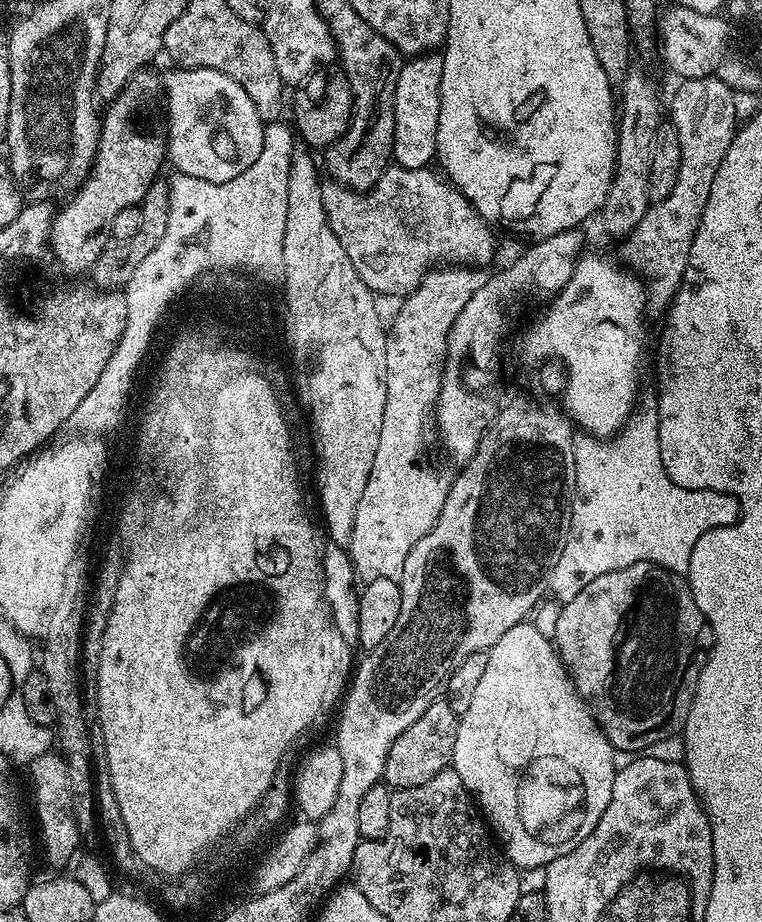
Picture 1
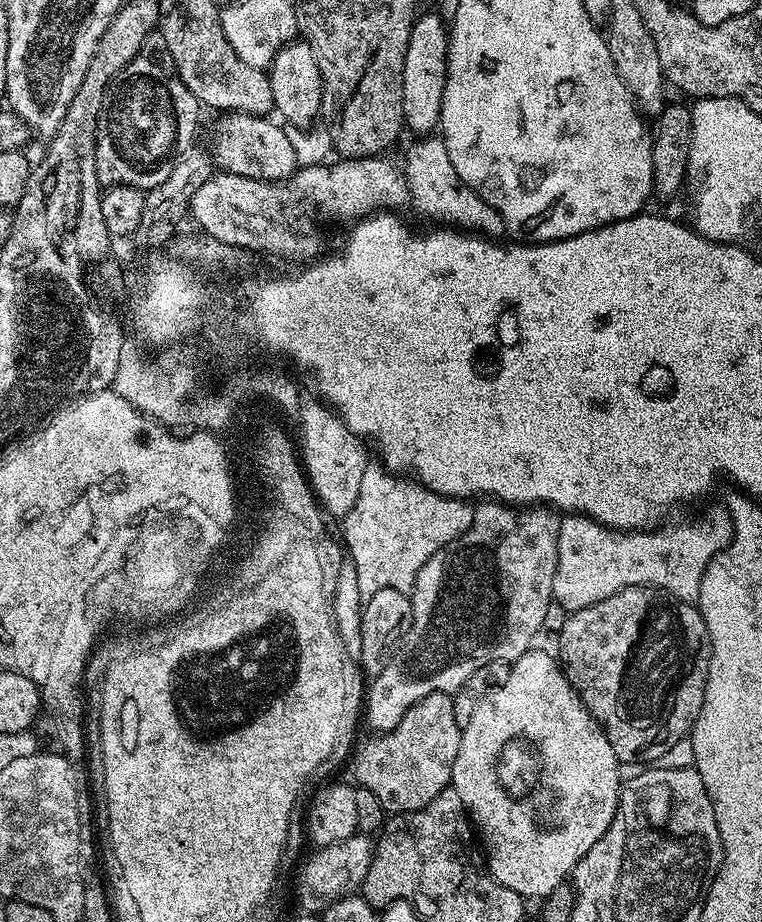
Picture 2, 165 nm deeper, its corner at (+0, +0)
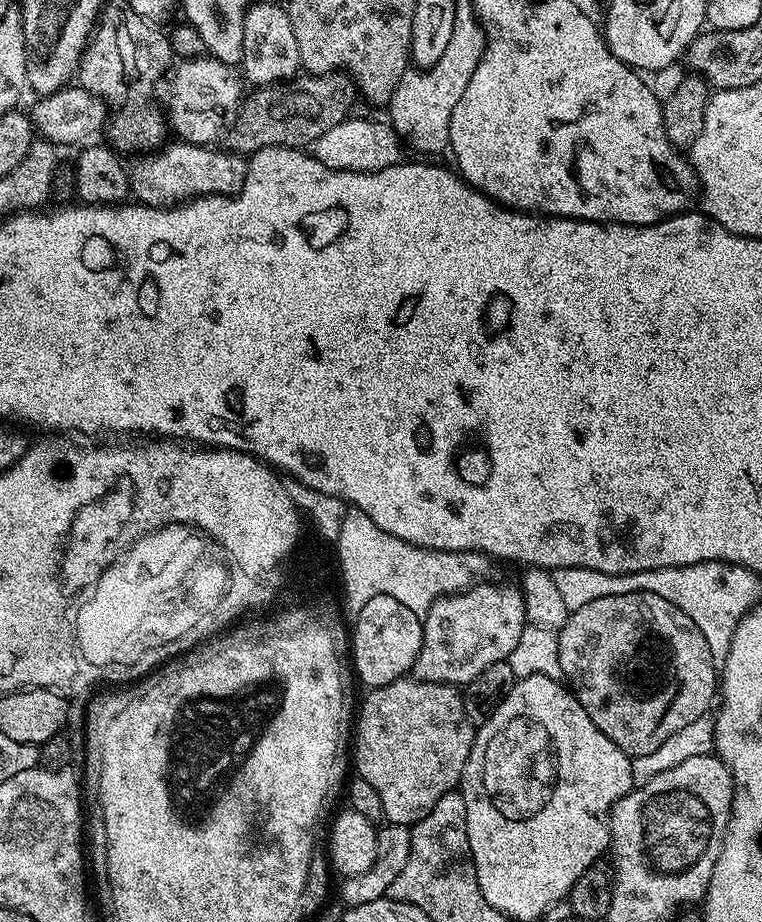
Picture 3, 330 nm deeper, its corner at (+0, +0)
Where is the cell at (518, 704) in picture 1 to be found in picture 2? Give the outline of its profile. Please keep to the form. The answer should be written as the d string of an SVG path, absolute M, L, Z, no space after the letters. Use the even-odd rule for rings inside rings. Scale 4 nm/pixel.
M529 650L522 653L517 660L511 661L509 668L512 669L509 672L507 670L502 686L492 689L491 692L487 692L486 695L475 701L476 709L469 714L468 721L465 719L462 724L458 758L454 758L454 770L450 785L458 794L458 798L462 798L464 809L468 811L482 840L482 835L484 835L485 844L483 840L482 848L486 853L486 867L492 879L525 898L548 896L569 879L570 873L580 861L580 857L586 854L586 850L590 850L590 846L594 846L594 842L598 842L598 838L602 838L602 834L606 834L616 813L622 787L621 761L617 760L606 734L600 729L600 723L588 713L586 706L580 700L580 695L576 693L572 683L564 677L564 669L561 668L559 659L553 653L551 656L548 652L536 651Z

